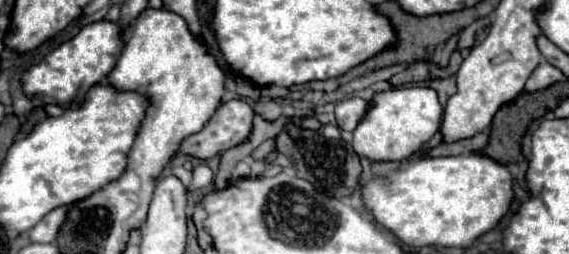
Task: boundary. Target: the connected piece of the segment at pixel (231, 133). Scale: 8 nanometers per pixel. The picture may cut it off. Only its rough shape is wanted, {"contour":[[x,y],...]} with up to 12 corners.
{"contour":[[224,102],[176,154],[208,162],[250,138],[254,110]]}

